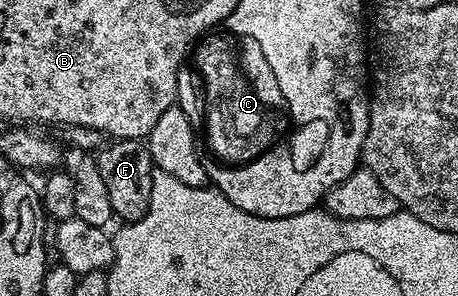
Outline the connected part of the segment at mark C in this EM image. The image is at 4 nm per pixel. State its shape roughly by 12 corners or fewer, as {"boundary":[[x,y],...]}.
{"boundary":[[229,16],[196,41],[203,170],[279,150],[321,164],[333,124],[297,120],[281,76]]}

